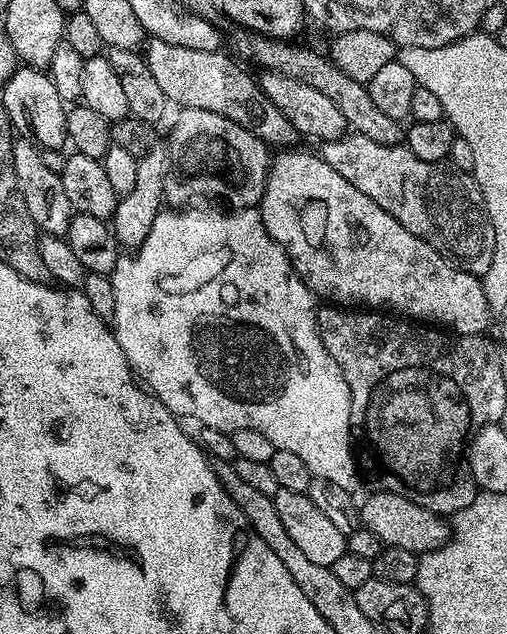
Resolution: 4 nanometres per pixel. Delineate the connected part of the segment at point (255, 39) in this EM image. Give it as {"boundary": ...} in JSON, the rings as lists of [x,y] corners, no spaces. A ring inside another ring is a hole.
{"boundary":[[[237,29],[234,32],[231,51],[238,60],[246,64],[254,63],[261,71],[274,71],[283,77],[291,77],[296,83],[311,85],[311,89],[319,89],[323,97],[328,97],[339,108],[339,113],[343,113],[346,124],[358,135],[371,137],[371,141],[379,141],[381,145],[388,147],[398,146],[404,140],[406,128],[398,120],[387,117],[387,113],[381,112],[376,107],[375,101],[371,101],[368,86],[355,81],[355,77],[347,77],[333,64],[332,59],[324,54],[321,56],[315,51],[304,51],[301,47],[289,47],[293,45],[271,39],[268,35],[261,35],[257,31]]]}

